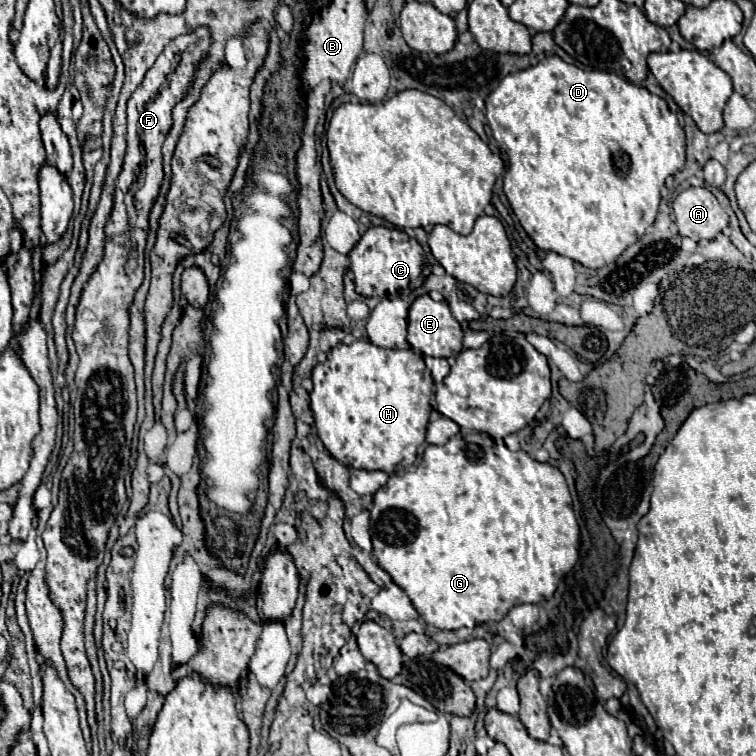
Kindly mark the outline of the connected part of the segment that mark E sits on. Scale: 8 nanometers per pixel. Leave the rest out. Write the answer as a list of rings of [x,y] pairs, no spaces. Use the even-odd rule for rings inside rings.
[[[428,294],[414,300],[408,312],[408,342],[414,350],[420,350],[424,356],[452,358],[452,356],[458,356],[463,349],[462,340],[462,328],[452,316],[446,302],[434,302]]]

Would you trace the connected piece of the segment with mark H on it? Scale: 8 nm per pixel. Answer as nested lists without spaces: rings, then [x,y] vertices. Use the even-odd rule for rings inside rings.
[[[356,340],[352,344],[342,344],[328,352],[326,362],[316,364],[312,370],[314,390],[310,392],[310,410],[314,416],[314,426],[318,438],[326,450],[344,466],[362,470],[382,470],[396,472],[400,466],[412,466],[416,452],[426,438],[428,416],[432,412],[430,398],[434,382],[430,370],[426,368],[420,354],[414,350],[386,350],[378,348],[368,340]]]

